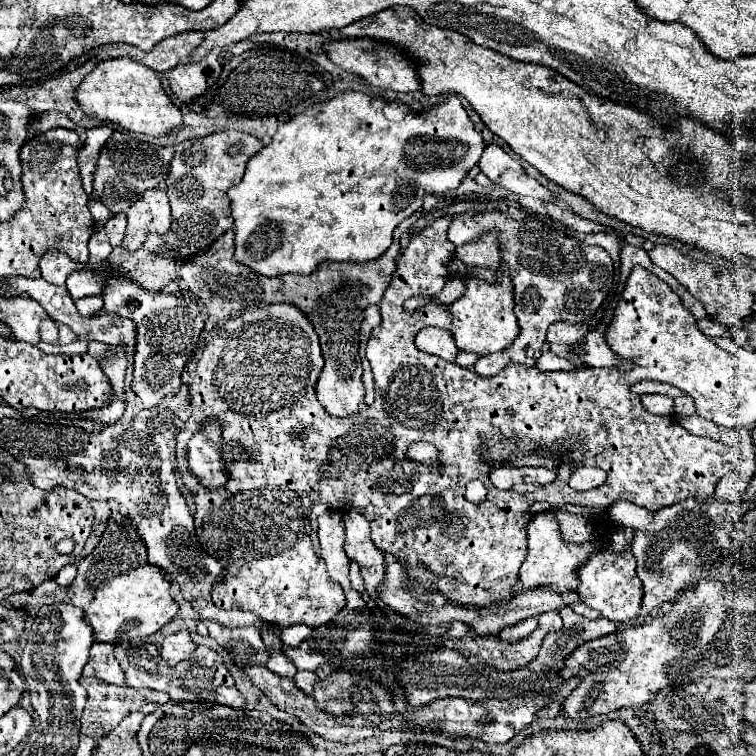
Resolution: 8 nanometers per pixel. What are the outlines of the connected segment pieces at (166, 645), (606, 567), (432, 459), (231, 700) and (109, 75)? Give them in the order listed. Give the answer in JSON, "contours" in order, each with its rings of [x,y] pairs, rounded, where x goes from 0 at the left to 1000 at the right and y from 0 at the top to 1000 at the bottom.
{"contours":[[[[233,836],[217,844],[214,857],[212,857],[212,868],[217,870],[220,878],[233,881],[241,873],[249,873],[254,868],[254,862],[259,860],[259,852],[254,849],[249,836]]],[[[828,722],[823,730],[810,730],[802,725],[788,728],[780,733],[775,746],[762,754],[767,765],[767,775],[762,778],[762,783],[770,796],[791,807],[799,817],[810,823],[831,823],[845,812],[849,799],[849,770],[844,765],[841,750],[841,738],[833,722]]],[[[550,585],[548,590],[542,590],[542,606],[550,611],[563,611],[563,614],[579,614],[579,595],[577,590],[566,587],[566,585]]],[[[288,910],[286,913],[286,931],[296,931],[304,937],[320,937],[323,934],[323,921],[312,910]]],[[[148,77],[132,82],[106,111],[101,135],[116,151],[127,151],[135,159],[143,156],[164,172],[204,183],[220,180],[241,167],[241,148],[214,116],[209,98],[172,77]]]]}

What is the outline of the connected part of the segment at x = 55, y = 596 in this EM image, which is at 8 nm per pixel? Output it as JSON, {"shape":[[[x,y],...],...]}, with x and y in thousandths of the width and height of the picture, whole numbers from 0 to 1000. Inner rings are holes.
{"shape":[[[159,680],[148,683],[143,701],[124,730],[106,741],[103,762],[93,775],[82,778],[71,767],[58,770],[40,783],[21,786],[19,802],[32,804],[37,812],[45,812],[58,799],[74,796],[103,802],[111,810],[111,820],[122,828],[127,849],[159,852],[209,836],[235,812],[235,799],[228,794],[222,780],[225,770],[209,751],[198,751],[188,714],[177,704],[172,688]]]}

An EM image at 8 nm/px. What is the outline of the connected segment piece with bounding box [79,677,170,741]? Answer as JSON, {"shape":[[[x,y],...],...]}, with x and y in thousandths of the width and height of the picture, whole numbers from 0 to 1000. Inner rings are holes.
{"shape":[[[107,896],[104,902],[116,919],[106,954],[106,968],[127,980],[140,974],[148,963],[153,963],[161,955],[161,950],[167,950],[172,942],[180,942],[183,937],[188,937],[196,930],[216,933],[225,927],[222,918],[201,911],[179,913],[169,909],[164,911],[124,896]]]}

